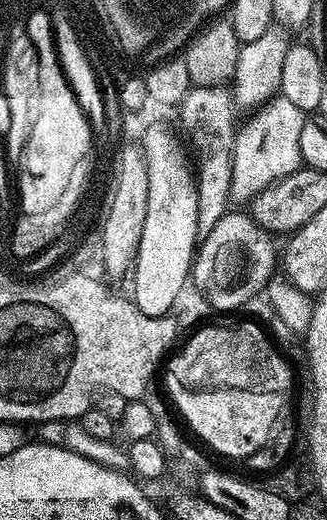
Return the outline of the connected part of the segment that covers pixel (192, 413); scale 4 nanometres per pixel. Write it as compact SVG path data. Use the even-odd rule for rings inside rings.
M166 376L165 385L169 388L168 400L179 414L180 420L189 424L189 429L205 445L210 445L217 453L225 457L246 459L253 452L270 444L273 428L283 414L278 410L277 397L258 396L248 391L203 393L198 388L189 388L178 377Z

